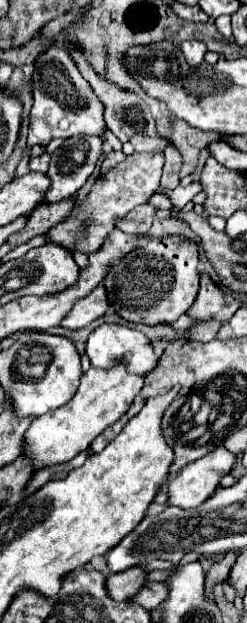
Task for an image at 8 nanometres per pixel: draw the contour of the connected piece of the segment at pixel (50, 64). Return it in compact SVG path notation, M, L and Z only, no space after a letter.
M52 45L48 51L40 53L34 63L32 75L34 105L30 111L30 133L28 145L48 145L56 137L72 135L102 135L104 133L104 105L96 99L90 83L80 75L70 51L60 45Z

